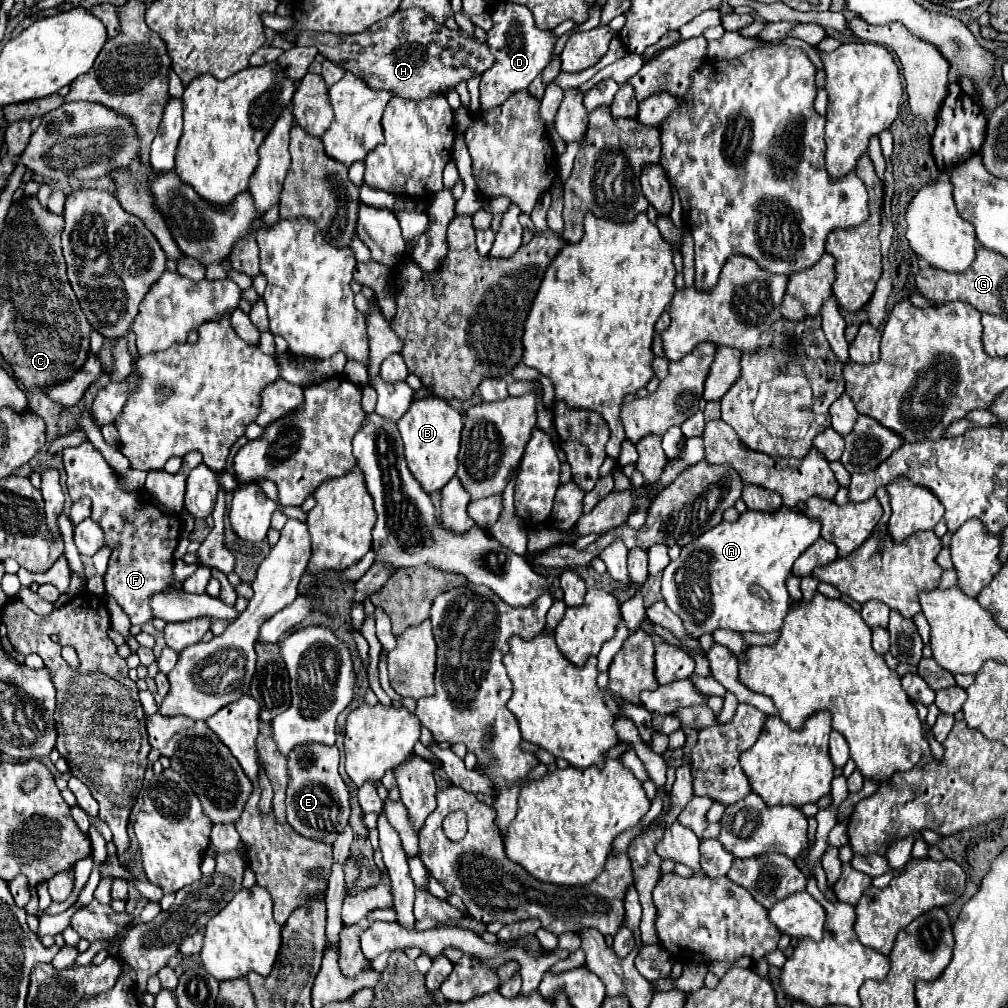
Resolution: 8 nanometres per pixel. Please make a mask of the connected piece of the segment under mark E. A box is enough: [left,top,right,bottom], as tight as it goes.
[286,744,350,844]

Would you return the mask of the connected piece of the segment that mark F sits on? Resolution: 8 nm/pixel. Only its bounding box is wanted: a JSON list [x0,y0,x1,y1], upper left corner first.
[64,440,180,626]

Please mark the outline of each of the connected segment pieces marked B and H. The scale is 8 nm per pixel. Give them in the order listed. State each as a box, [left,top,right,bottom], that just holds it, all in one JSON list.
[[398,396,462,494],[296,8,494,100]]

